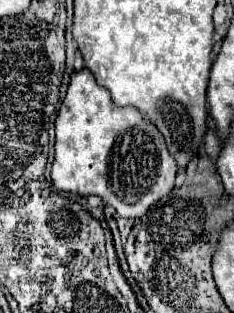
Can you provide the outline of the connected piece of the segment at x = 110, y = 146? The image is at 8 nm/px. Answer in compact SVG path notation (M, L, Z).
M81 69L71 75L71 83L55 119L55 159L51 165L51 181L55 189L81 197L97 195L121 217L141 219L147 215L153 203L171 193L175 185L175 175L175 159L169 155L163 135L157 131L155 125L145 121L135 107L117 107L111 101L109 91L95 83L95 77L89 69Z

